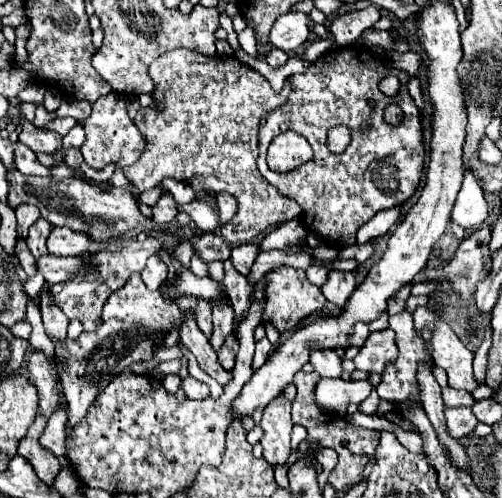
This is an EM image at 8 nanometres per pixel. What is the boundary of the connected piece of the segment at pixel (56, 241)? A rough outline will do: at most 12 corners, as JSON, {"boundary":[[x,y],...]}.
{"boundary":[[68,227],[48,235],[52,255],[84,255],[90,239]]}

